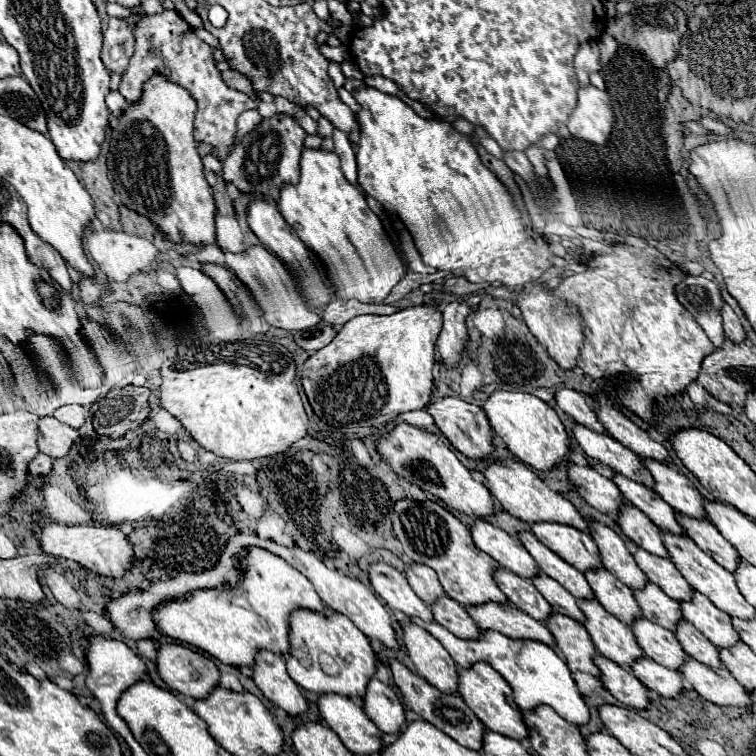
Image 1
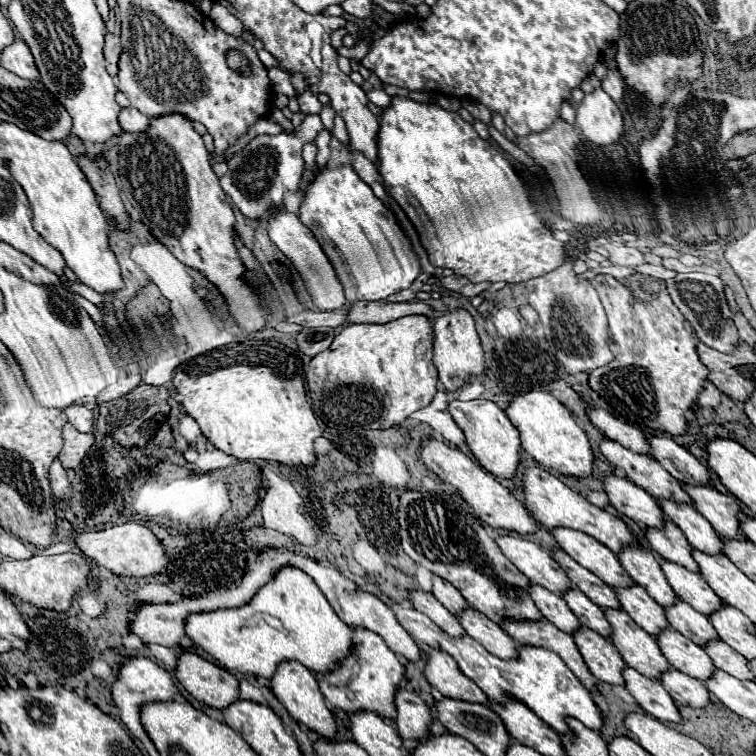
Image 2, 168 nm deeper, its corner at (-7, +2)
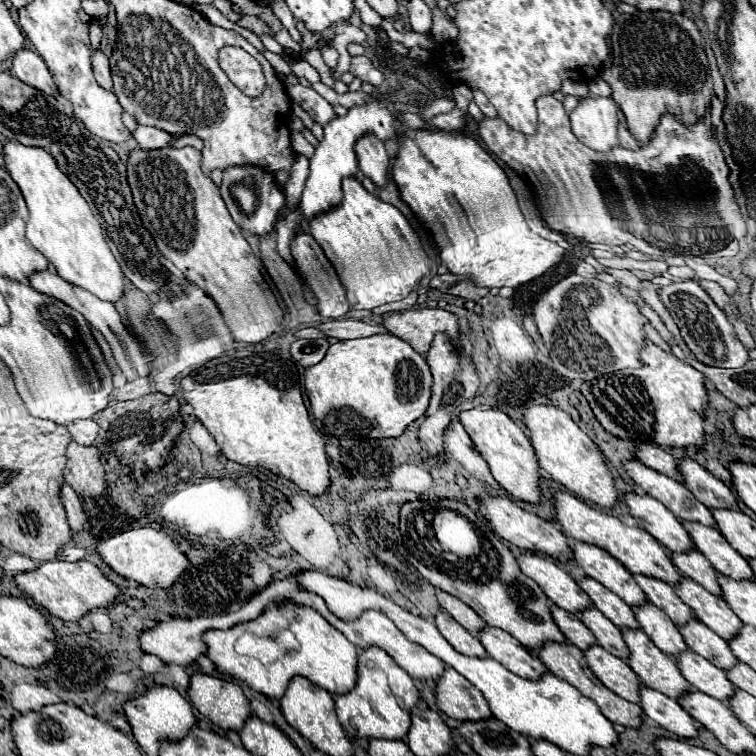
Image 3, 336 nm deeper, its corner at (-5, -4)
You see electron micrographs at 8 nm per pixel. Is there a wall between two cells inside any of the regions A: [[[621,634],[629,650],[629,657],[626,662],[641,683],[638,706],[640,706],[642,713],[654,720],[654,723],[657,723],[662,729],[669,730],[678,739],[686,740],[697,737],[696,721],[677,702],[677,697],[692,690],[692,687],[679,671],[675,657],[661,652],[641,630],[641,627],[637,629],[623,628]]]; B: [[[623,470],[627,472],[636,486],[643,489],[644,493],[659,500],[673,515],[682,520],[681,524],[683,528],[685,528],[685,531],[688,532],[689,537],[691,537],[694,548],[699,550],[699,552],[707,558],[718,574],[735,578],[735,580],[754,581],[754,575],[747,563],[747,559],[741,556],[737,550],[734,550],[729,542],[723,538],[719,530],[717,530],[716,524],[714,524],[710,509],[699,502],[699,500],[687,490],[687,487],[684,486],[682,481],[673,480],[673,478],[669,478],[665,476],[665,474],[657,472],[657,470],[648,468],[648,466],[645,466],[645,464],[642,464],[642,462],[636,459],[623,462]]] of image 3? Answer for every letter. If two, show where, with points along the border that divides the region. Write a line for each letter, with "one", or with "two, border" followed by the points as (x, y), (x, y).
A: two, border (641, 684), (648, 685), (676, 699)
B: two, border (682, 521), (685, 519), (700, 521), (715, 527)

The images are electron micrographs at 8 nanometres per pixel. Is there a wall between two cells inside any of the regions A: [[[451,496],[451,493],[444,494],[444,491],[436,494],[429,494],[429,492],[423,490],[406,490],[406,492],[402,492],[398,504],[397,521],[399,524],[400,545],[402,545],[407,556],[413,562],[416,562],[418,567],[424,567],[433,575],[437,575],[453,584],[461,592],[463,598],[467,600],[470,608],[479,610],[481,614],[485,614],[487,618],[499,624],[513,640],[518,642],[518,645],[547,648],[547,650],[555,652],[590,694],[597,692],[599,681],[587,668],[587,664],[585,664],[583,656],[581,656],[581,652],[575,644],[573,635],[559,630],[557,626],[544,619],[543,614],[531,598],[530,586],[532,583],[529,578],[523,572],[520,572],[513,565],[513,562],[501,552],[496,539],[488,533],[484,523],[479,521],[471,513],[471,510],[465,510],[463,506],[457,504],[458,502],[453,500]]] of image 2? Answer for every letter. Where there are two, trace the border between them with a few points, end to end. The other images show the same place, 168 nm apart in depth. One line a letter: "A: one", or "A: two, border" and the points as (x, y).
A: two, border (544, 619), (537, 621), (505, 619), (500, 625)

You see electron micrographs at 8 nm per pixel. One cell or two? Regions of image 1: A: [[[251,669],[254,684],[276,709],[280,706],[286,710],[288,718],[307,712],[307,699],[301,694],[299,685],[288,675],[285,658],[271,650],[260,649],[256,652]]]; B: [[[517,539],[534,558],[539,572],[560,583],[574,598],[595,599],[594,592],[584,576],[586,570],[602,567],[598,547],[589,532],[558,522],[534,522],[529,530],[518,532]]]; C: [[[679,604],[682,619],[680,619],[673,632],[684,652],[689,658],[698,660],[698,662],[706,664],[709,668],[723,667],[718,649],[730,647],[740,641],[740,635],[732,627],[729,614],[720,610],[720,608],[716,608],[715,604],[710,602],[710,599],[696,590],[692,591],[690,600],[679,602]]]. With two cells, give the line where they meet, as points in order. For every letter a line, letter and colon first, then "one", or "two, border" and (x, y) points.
A: one
B: two, border (530, 531), (547, 547), (582, 573)
C: two, border (682, 619), (689, 621), (719, 647)

